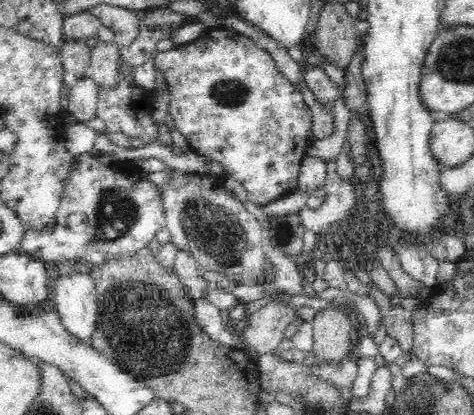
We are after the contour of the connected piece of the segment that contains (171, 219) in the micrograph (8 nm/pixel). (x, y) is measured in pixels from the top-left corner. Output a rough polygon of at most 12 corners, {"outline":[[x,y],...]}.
{"outline":[[167,167],[165,228],[203,270],[264,285],[260,220]]}

